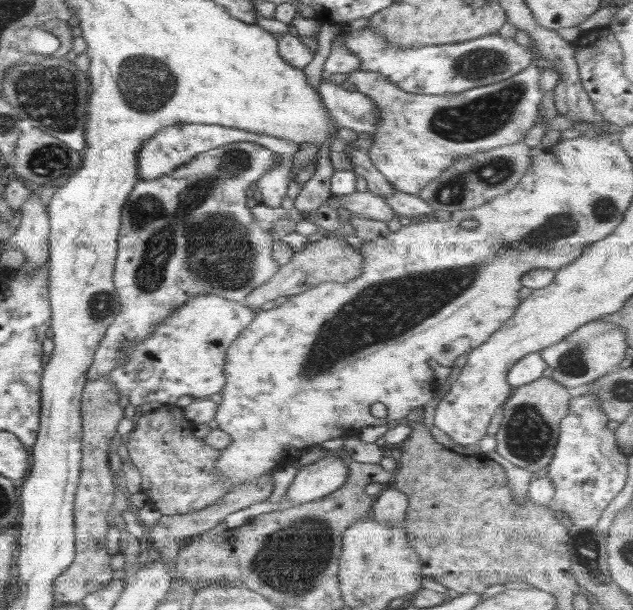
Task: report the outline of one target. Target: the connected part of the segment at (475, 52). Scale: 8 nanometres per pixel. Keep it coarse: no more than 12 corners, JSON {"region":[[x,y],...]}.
{"region":[[373,29],[341,42],[359,71],[404,91],[456,94],[536,58],[499,33],[401,49]]}

